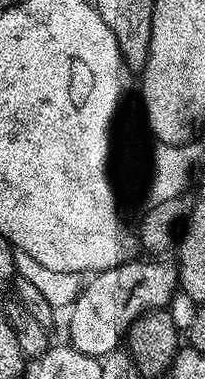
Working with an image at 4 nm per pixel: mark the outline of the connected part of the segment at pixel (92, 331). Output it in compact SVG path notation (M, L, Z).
M118 264L115 268L94 273L88 280L91 281L80 287L79 297L69 309L71 321L67 324L67 332L74 348L96 358L116 351L137 318L147 312L166 309L175 292L177 296L177 272L167 264Z

